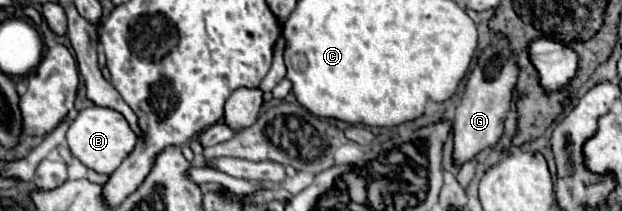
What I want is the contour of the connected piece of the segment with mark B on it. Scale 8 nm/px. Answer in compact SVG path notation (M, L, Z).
M91 106L81 110L67 130L67 144L71 154L87 168L99 174L115 172L117 166L131 154L131 150L135 148L135 142L137 142L137 136L129 128L127 120L119 112L111 108L101 108L101 106Z

